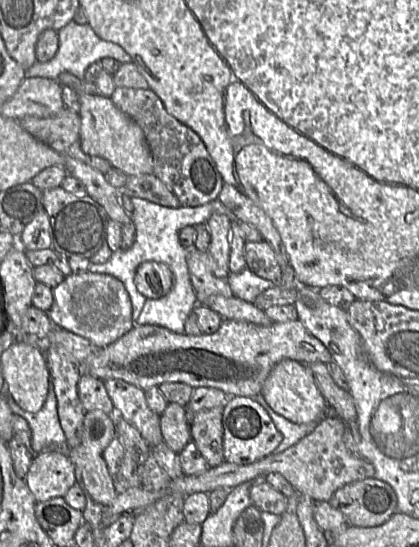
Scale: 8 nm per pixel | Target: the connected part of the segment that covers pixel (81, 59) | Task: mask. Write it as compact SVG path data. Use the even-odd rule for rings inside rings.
M71 20L58 30L59 46L55 56L46 62L36 61L26 70L28 77L44 77L57 80L61 73L70 72L83 81L86 69L94 62L105 57L114 58L121 63L132 62L128 53L118 44L101 39L92 27L87 24L78 24Z

